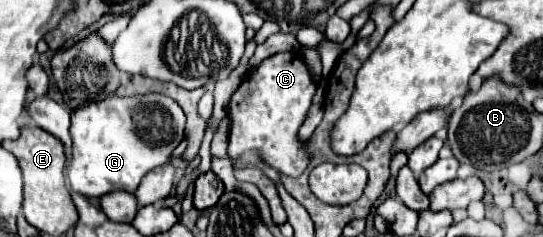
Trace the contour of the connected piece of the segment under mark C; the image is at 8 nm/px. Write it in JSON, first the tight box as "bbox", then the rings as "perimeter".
{"bbox":[228,52,316,176],"perimeter":[[[280,52],[262,60],[258,68],[246,72],[242,84],[230,98],[228,154],[238,158],[242,152],[258,148],[262,152],[262,162],[274,170],[288,176],[302,174],[310,156],[304,152],[304,142],[298,140],[298,128],[308,114],[314,92],[316,84],[300,54]]]}

